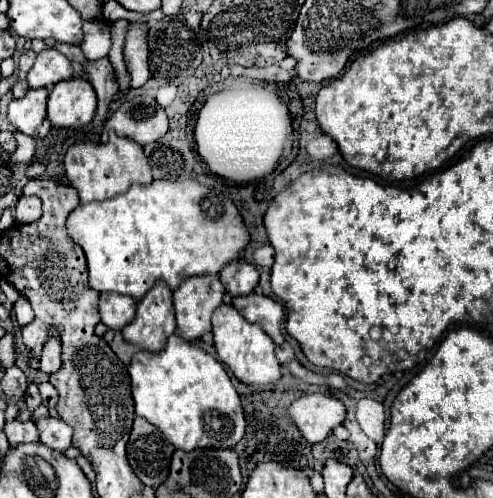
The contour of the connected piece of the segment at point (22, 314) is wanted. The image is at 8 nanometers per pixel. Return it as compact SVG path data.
M20 297L14 305L14 315L18 323L32 323L34 321L34 311L30 307L30 301L26 297Z

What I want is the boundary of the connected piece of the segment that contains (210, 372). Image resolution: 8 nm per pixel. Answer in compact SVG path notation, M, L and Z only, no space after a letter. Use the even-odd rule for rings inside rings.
M172 335L168 337L164 351L160 353L146 353L146 351L134 353L128 373L132 383L132 399L134 399L136 415L144 417L148 423L158 427L162 435L166 435L166 439L170 439L170 443L176 449L182 449L182 451L232 449L244 437L246 419L242 413L240 397L232 387L232 381L224 371L222 363L216 361L210 353L202 351L200 347L186 343L178 335Z

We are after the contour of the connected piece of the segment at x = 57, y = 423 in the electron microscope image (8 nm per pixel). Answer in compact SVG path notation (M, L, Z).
M40 419L38 423L38 431L40 431L40 441L44 445L48 445L50 449L64 453L70 447L72 441L72 427L68 427L62 419Z

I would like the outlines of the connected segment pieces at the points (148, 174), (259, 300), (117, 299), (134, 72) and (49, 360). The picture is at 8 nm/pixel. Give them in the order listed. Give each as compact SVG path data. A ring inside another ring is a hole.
M114 135L108 143L78 143L72 145L66 151L64 157L64 167L66 167L66 177L70 185L78 191L80 203L90 203L90 201L104 201L114 195L124 193L130 185L148 185L152 183L152 171L148 165L148 159L142 151L142 147L130 139L122 139Z
M250 293L246 297L234 297L232 305L238 309L238 313L244 319L248 319L248 323L260 325L276 345L284 343L284 337L280 331L280 325L284 319L284 309L280 303L276 303L264 295L258 295L258 293Z
M102 293L100 295L100 319L108 329L122 331L136 315L136 301L118 295L118 293Z
M130 25L124 45L124 59L128 65L130 87L142 87L148 79L148 37L142 31L142 25Z
M50 329L50 337L42 347L42 355L40 355L40 371L44 373L54 373L58 371L62 365L60 359L60 331Z

